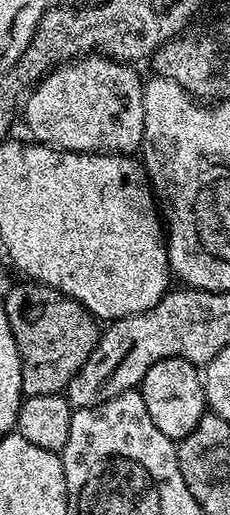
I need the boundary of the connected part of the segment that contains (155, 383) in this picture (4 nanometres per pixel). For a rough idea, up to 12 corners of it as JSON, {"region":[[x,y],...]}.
{"region":[[162,359],[138,392],[154,427],[179,443],[204,417],[204,382]]}

